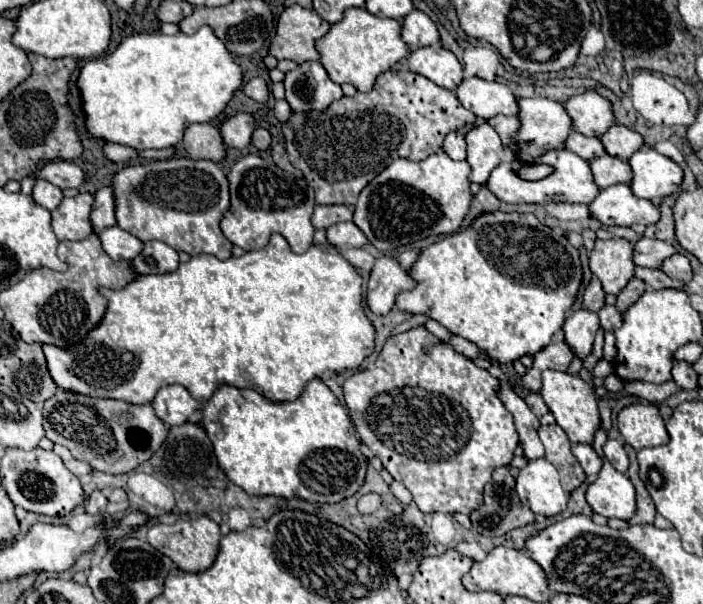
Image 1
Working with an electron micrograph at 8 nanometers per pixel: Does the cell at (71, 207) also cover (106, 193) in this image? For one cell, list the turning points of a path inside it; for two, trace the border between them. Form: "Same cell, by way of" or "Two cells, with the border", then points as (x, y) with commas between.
Two cells, with the border (93, 195), (94, 203), (90, 214), (90, 220), (93, 226), (93, 233)

